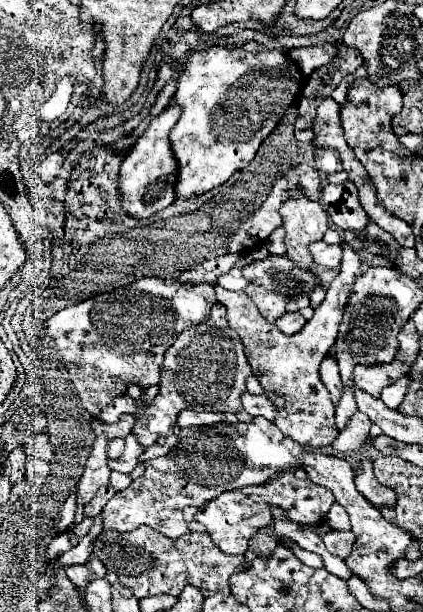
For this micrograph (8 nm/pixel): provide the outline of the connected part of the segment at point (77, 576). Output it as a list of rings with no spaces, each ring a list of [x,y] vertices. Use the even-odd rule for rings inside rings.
[[[70,565],[66,567],[66,575],[78,589],[84,589],[86,583],[90,583],[90,569],[86,565]]]

